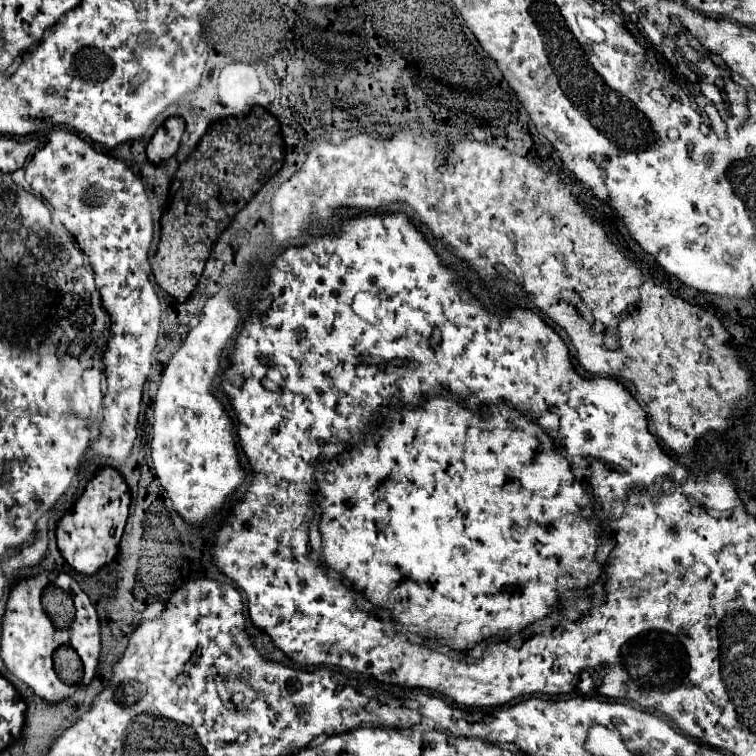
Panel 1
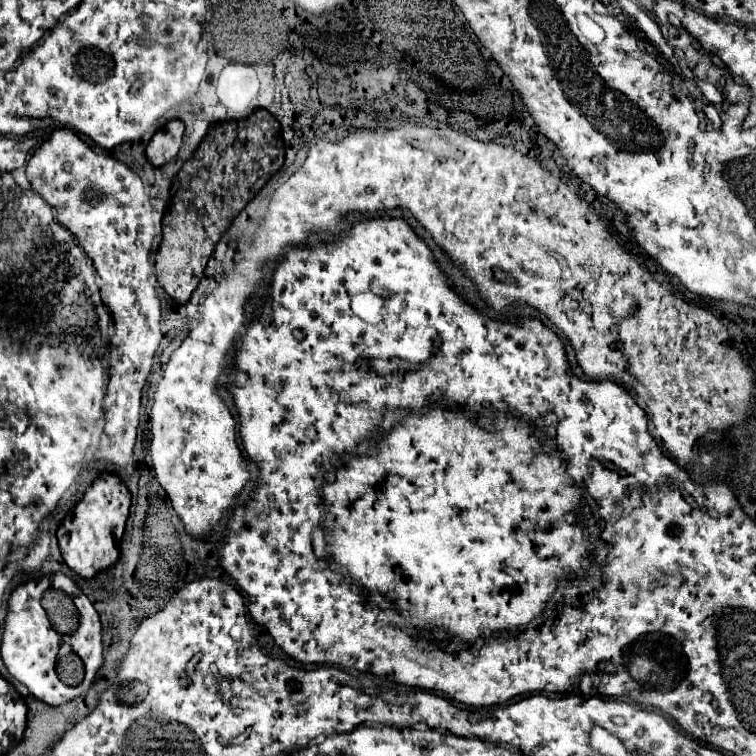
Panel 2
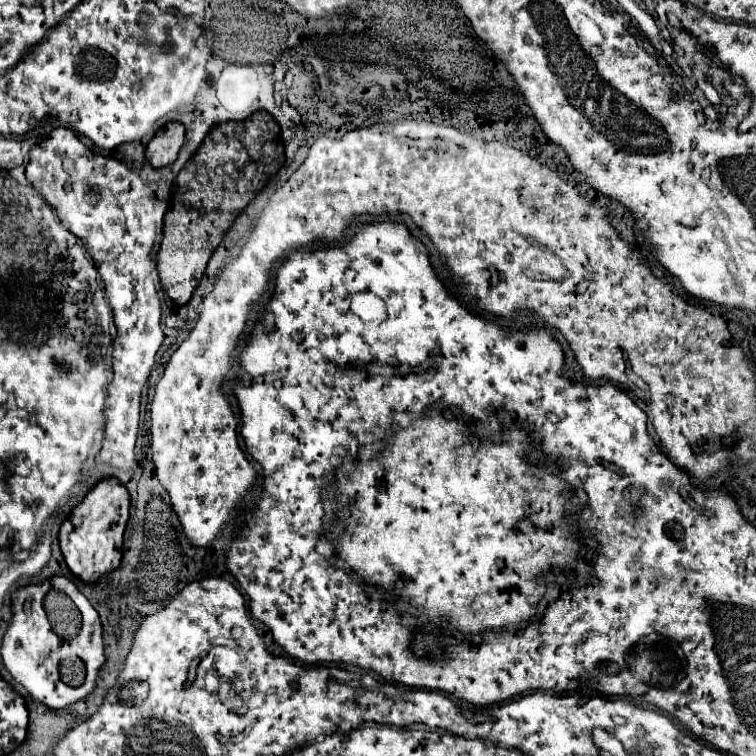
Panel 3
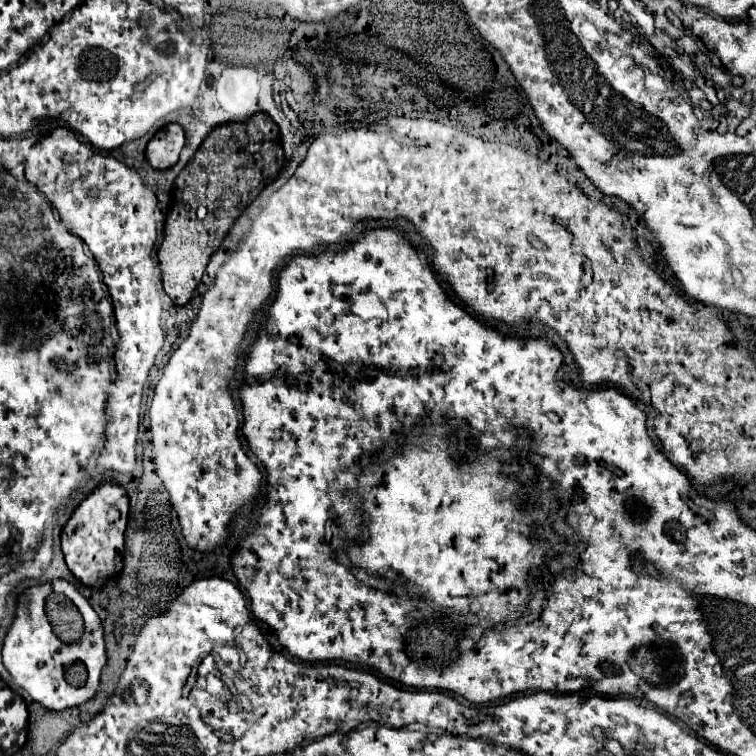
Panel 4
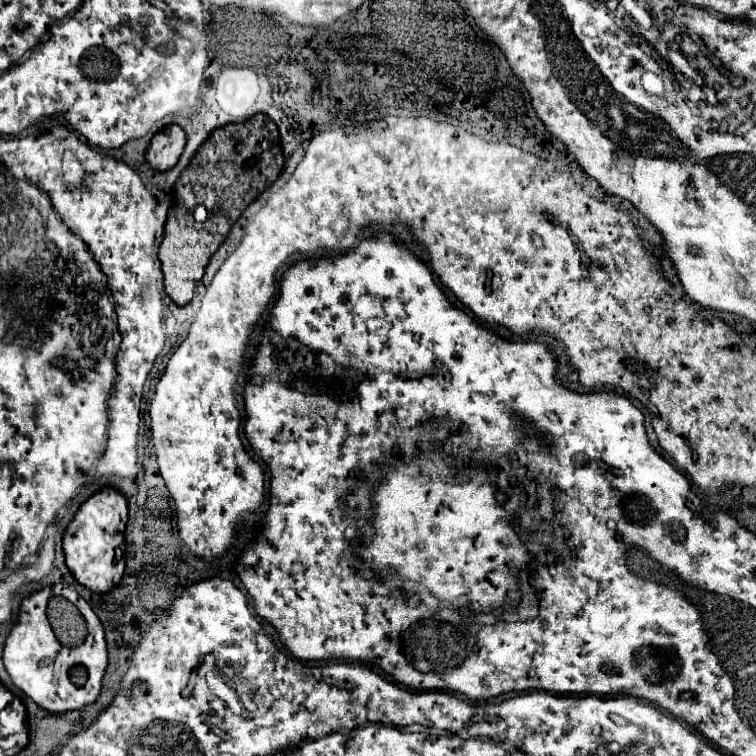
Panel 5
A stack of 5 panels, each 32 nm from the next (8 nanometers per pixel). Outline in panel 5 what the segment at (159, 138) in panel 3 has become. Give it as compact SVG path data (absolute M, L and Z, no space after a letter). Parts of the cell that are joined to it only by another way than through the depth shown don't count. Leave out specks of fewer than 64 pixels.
M176 124L160 130L152 142L150 142L150 148L148 148L148 162L154 170L158 172L166 172L170 168L176 166L180 154L182 154L182 148L186 144L186 136L184 136L184 130Z

